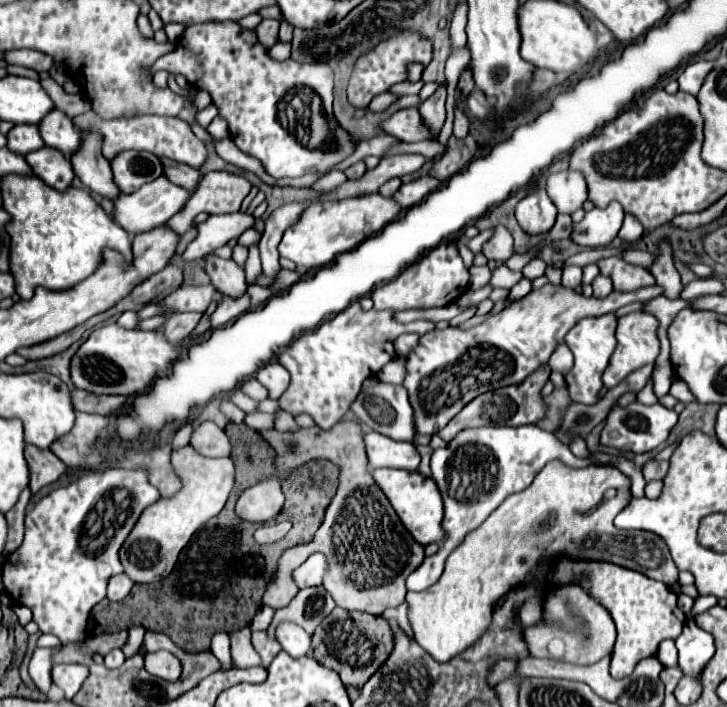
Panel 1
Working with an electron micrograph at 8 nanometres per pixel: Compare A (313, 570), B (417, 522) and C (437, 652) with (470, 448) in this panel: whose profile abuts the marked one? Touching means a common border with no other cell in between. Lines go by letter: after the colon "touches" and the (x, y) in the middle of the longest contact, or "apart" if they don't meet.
A: apart
B: touches (443, 507)
C: touches (493, 512)

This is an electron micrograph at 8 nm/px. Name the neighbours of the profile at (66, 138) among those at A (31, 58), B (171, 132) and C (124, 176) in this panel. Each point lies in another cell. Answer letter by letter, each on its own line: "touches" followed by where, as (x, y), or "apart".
A: apart
B: touches (74, 125)
C: apart

